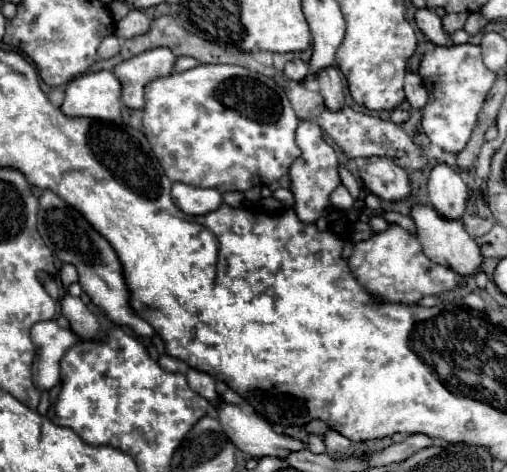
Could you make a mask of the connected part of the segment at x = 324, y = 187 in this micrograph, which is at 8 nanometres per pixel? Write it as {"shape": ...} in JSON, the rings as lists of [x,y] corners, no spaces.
{"shape":[[[301,121],[297,127],[297,145],[301,149],[301,157],[291,165],[291,191],[295,195],[295,211],[303,223],[315,223],[321,213],[329,207],[329,193],[341,183],[339,179],[339,163],[333,147],[323,139],[323,131],[317,123]]]}

